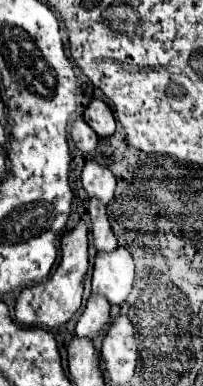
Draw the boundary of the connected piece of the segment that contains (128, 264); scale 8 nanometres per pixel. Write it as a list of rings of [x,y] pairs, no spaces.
[[[118,246],[114,252],[96,254],[94,272],[92,272],[92,292],[104,294],[110,304],[122,304],[132,290],[132,282],[134,282],[134,260],[126,248]]]

